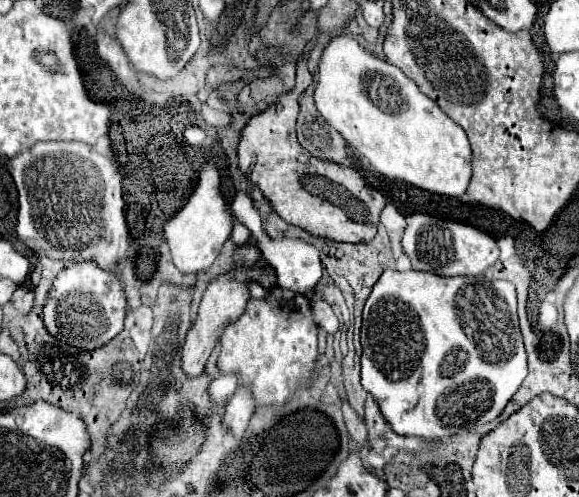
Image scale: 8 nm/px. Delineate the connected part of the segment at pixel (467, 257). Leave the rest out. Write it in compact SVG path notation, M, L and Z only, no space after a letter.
M421 212L407 216L401 244L403 252L411 258L413 270L433 272L439 276L479 276L499 258L499 246L489 234L455 220L441 220Z

